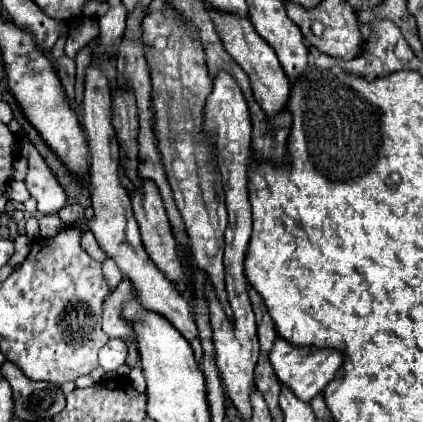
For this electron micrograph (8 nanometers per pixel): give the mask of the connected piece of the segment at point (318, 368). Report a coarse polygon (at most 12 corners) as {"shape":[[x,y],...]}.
{"shape":[[278,337],[270,363],[282,383],[312,401],[344,357]]}

